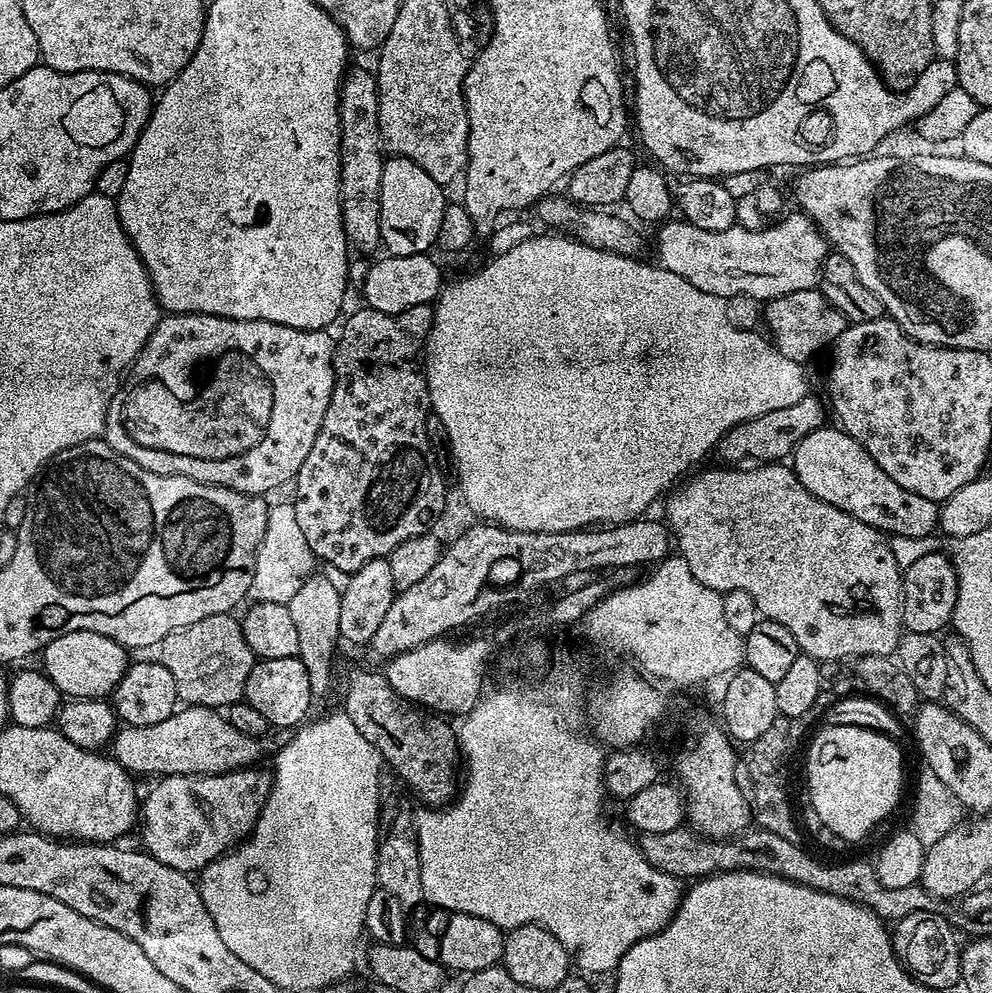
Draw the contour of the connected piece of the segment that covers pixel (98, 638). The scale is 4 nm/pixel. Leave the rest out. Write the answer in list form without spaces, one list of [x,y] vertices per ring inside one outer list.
[[[86,630],[67,632],[45,646],[42,653],[42,671],[54,682],[65,697],[77,700],[98,700],[111,697],[122,674],[130,663],[129,649],[122,647],[106,634],[94,634]]]

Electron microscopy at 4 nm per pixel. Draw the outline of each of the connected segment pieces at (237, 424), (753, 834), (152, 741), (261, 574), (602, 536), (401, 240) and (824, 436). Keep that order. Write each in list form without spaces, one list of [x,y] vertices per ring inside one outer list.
[[[197,312],[161,315],[146,346],[136,355],[136,360],[127,369],[119,390],[110,402],[102,438],[110,447],[118,450],[118,454],[138,462],[138,466],[154,474],[194,478],[203,484],[217,484],[223,488],[245,492],[247,496],[264,496],[283,484],[291,485],[298,470],[302,470],[302,462],[306,462],[306,454],[310,454],[310,446],[314,446],[314,438],[318,438],[318,430],[322,426],[322,418],[326,418],[326,406],[330,406],[334,390],[334,340],[328,334],[324,330],[298,330],[294,326],[282,326],[278,322],[231,320]]]
[[[681,826],[666,830],[666,834],[643,834],[638,843],[650,866],[675,876],[681,882],[703,880],[705,876],[717,876],[719,872],[765,872],[768,876],[781,876],[807,888],[813,888],[870,909],[879,920],[895,922],[915,912],[937,911],[938,901],[917,882],[910,886],[882,886],[871,863],[864,860],[848,860],[845,864],[823,864],[815,860],[804,846],[786,842],[779,834],[770,834],[765,828],[749,827],[739,836],[713,838],[703,832]]]
[[[197,704],[181,707],[166,722],[141,728],[121,727],[112,737],[110,755],[127,772],[149,772],[152,778],[162,776],[215,776],[217,772],[235,772],[255,765],[264,755],[275,753],[293,733],[277,731],[271,738],[247,736],[234,730],[230,722],[217,709]]]
[[[273,503],[268,509],[268,521],[260,548],[256,552],[256,565],[254,566],[254,578],[248,591],[248,596],[253,601],[278,602],[286,604],[294,594],[298,594],[302,582],[306,582],[314,574],[314,566],[317,567],[316,555],[306,543],[306,537],[302,535],[302,529],[298,526],[298,518],[294,515],[291,503]]]
[[[648,519],[565,532],[519,532],[476,522],[441,551],[438,562],[434,562],[422,582],[397,591],[390,611],[382,618],[382,626],[374,634],[370,651],[381,662],[387,662],[400,652],[455,633],[455,628],[486,615],[491,608],[518,599],[531,588],[559,585],[566,574],[575,574],[577,570],[600,574],[616,568],[634,570],[638,564],[659,565],[669,559],[670,529],[667,523]]]
[[[389,155],[382,170],[380,187],[380,238],[383,247],[393,256],[431,253],[438,238],[438,226],[446,197],[445,189],[422,166],[410,162],[410,158]]]
[[[825,426],[806,434],[806,438],[802,438],[802,442],[796,444],[796,450],[790,457],[790,467],[795,472],[798,482],[802,482],[802,486],[806,486],[810,494],[850,514],[858,522],[866,522],[866,526],[880,529],[889,537],[922,538],[937,531],[940,522],[940,504],[930,498],[922,498],[922,494],[914,494],[914,490],[898,486],[898,482],[894,482],[894,478],[890,478],[890,474],[886,474],[882,466],[874,462],[874,458],[870,458],[868,451],[849,432],[845,432],[839,426],[833,428]]]

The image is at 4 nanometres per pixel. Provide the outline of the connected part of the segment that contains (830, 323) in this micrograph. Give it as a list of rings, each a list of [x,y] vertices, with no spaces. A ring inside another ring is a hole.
[[[819,287],[806,290],[794,290],[794,294],[782,294],[778,298],[767,301],[763,305],[764,324],[767,335],[777,350],[786,354],[786,358],[794,358],[794,362],[807,365],[808,359],[815,352],[831,346],[846,330],[849,320],[820,293]]]

